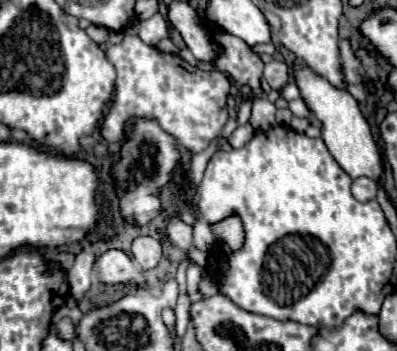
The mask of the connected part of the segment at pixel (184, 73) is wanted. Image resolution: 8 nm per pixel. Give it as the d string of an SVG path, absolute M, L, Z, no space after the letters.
M124 34L122 44L106 48L106 56L118 74L114 82L114 104L100 126L106 140L122 140L124 122L136 116L156 116L162 128L172 136L178 136L180 144L192 154L202 152L210 140L222 132L228 120L226 96L230 92L230 84L222 72L192 68L180 56L142 44L136 34Z

